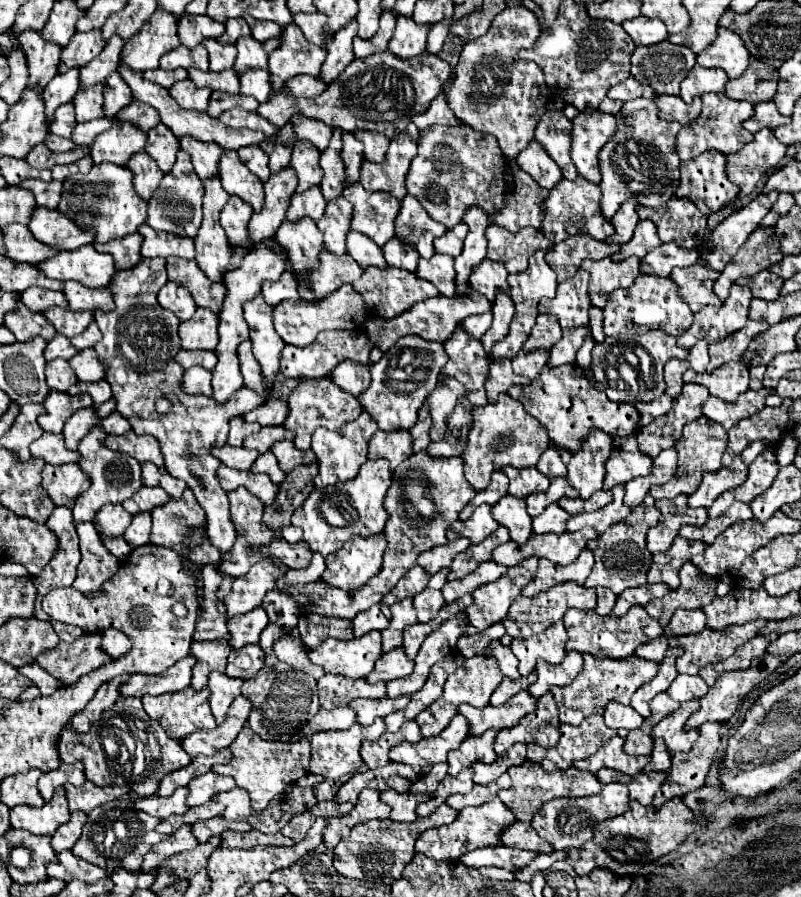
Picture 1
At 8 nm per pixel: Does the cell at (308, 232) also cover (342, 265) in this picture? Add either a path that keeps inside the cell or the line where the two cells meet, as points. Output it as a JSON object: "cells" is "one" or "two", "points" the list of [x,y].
{"cells":"two","points":[[321,299],[318,298],[311,291],[311,275],[314,270],[317,270],[319,268],[320,254],[322,253],[323,249]]}

